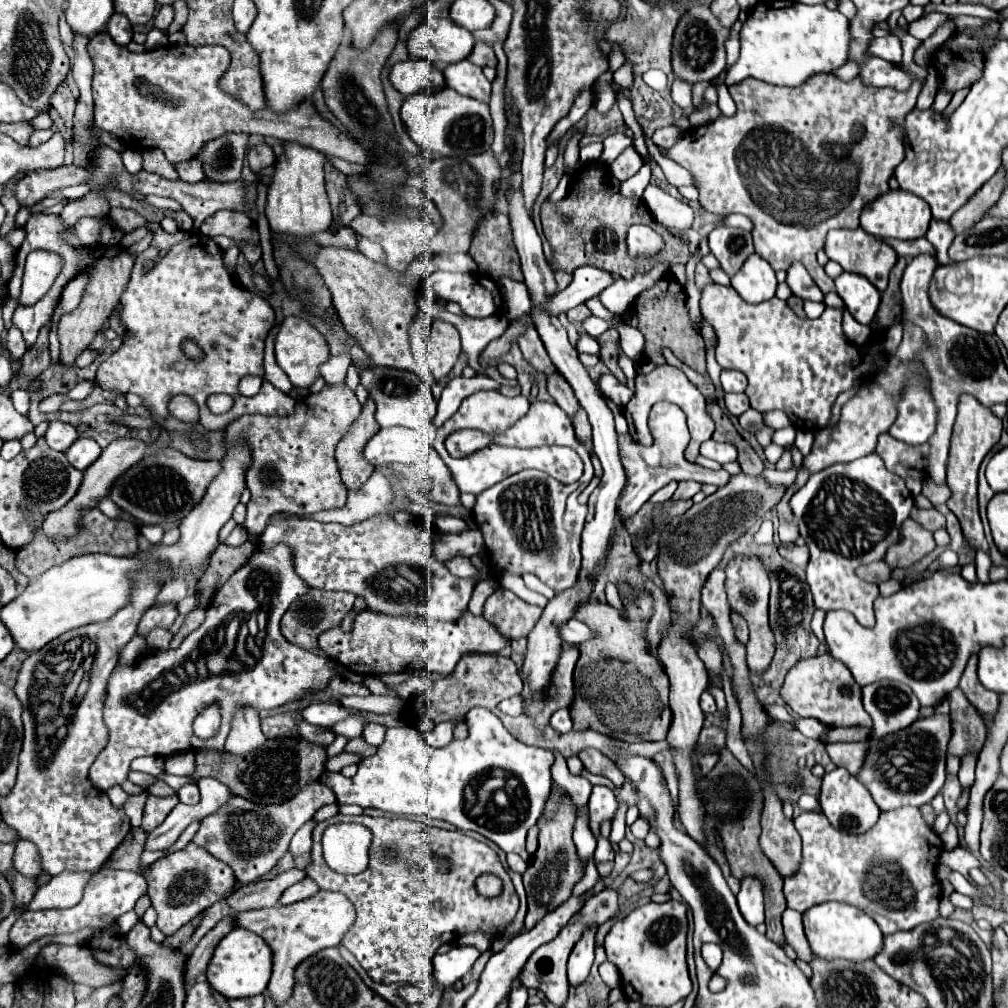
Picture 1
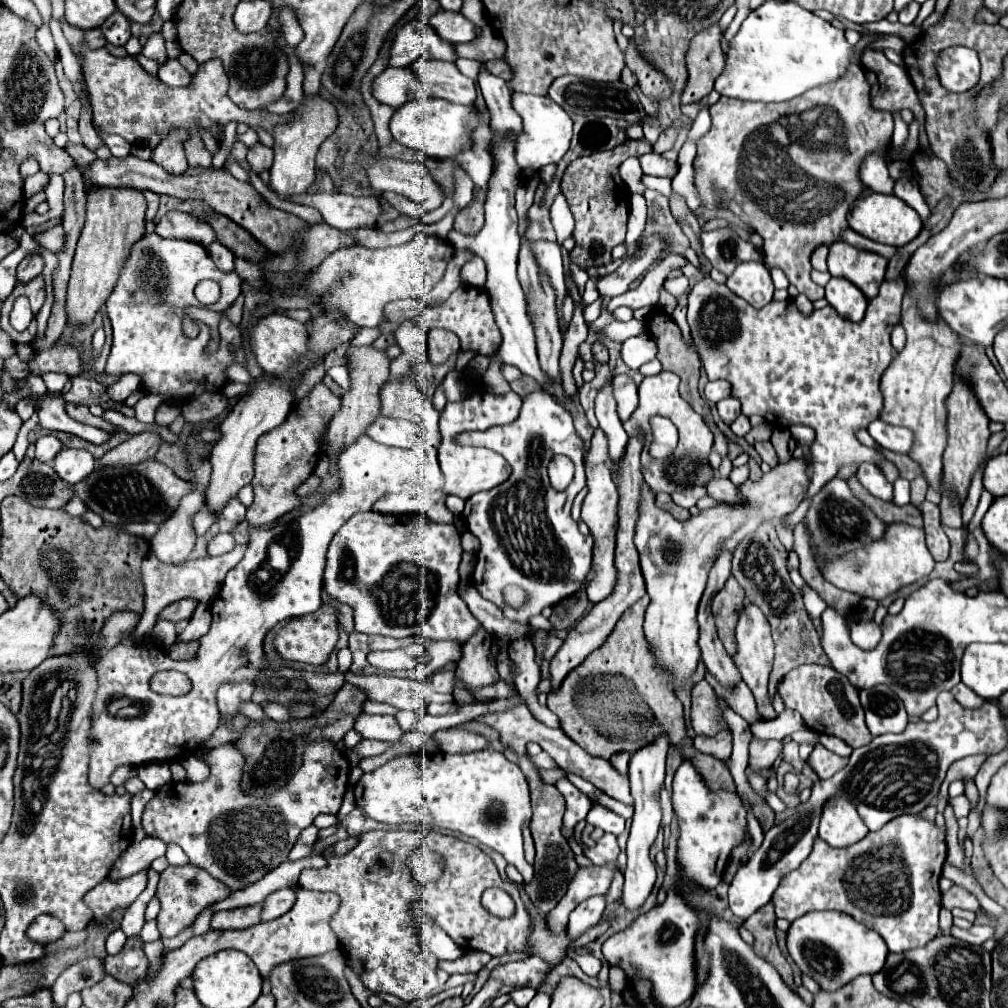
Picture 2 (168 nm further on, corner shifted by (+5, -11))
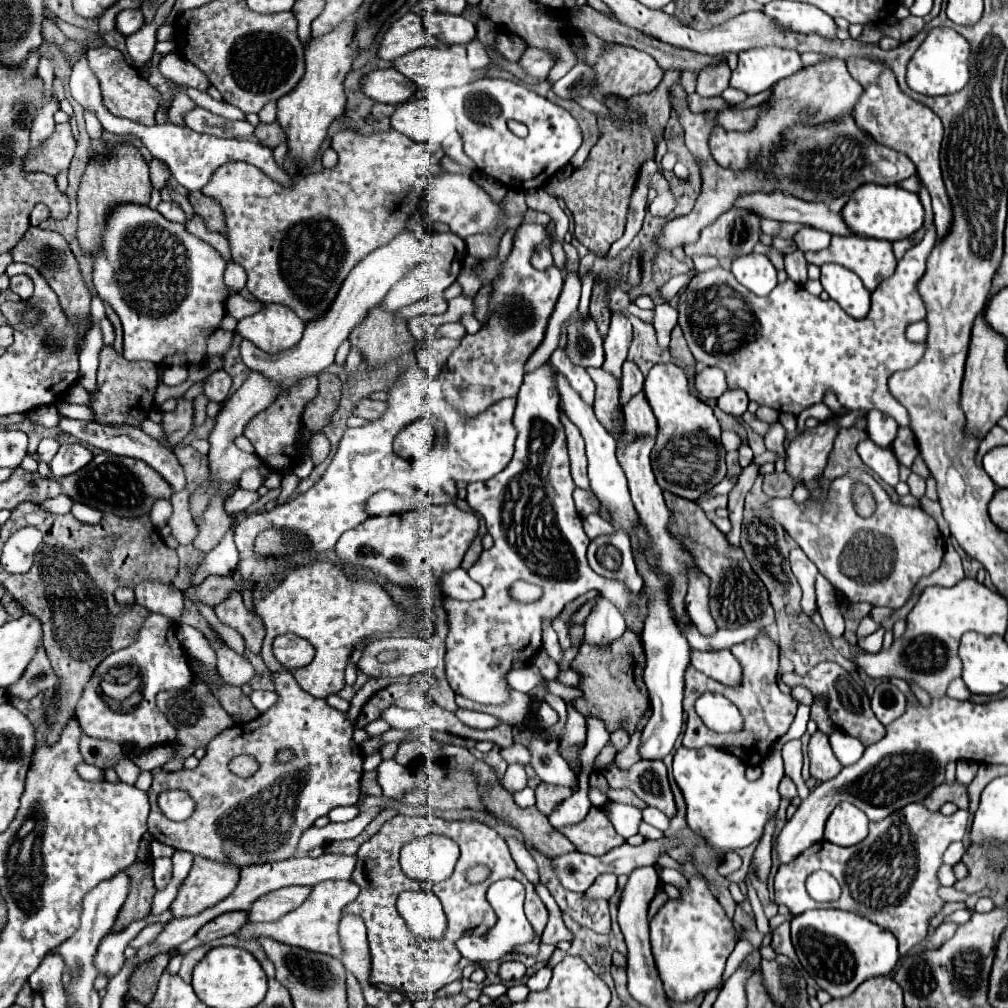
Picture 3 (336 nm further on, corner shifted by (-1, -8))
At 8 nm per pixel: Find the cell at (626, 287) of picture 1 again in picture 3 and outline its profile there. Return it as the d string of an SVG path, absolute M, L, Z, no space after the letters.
M729 210L721 218L717 218L713 224L701 230L697 244L684 246L683 249L689 258L693 255L705 255L721 258L723 262L733 262L739 256L751 254L757 242L759 242L759 218L747 210Z

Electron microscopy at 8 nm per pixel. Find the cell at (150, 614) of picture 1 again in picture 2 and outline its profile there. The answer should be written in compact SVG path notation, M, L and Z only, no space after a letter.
M181 599L181 601L175 601L171 605L165 607L165 611L161 611L159 617L165 617L165 619L171 619L171 621L181 621L181 619L189 619L193 615L193 611L197 609L197 599Z

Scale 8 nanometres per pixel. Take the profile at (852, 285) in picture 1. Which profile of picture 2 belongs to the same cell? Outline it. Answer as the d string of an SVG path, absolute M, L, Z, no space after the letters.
M831 277L825 285L825 299L843 319L849 321L861 321L867 309L867 297L847 279Z

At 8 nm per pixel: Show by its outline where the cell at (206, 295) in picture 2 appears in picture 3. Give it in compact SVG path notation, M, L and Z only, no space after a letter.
M229 260L227 270L225 270L225 284L233 290L233 292L241 292L245 288L247 282L247 274L241 268L241 264L237 264L235 260Z

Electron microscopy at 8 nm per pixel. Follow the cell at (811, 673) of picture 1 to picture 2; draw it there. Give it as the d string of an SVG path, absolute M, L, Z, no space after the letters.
M801 665L793 671L789 671L781 685L779 685L779 695L785 703L785 707L799 711L809 729L817 733L827 733L843 739L849 747L857 749L867 743L871 743L873 735L869 733L865 725L865 715L863 707L859 703L859 691L839 675L833 667L823 667L823 665Z

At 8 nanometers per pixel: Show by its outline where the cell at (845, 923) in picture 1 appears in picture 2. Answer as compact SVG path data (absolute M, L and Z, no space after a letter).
M811 911L795 919L787 931L787 949L791 959L797 963L799 971L803 975L809 975L813 981L817 981L823 991L837 991L859 975L879 973L879 969L885 965L885 959L889 955L889 949L879 933L867 929L863 923L857 923L853 917L841 911Z

